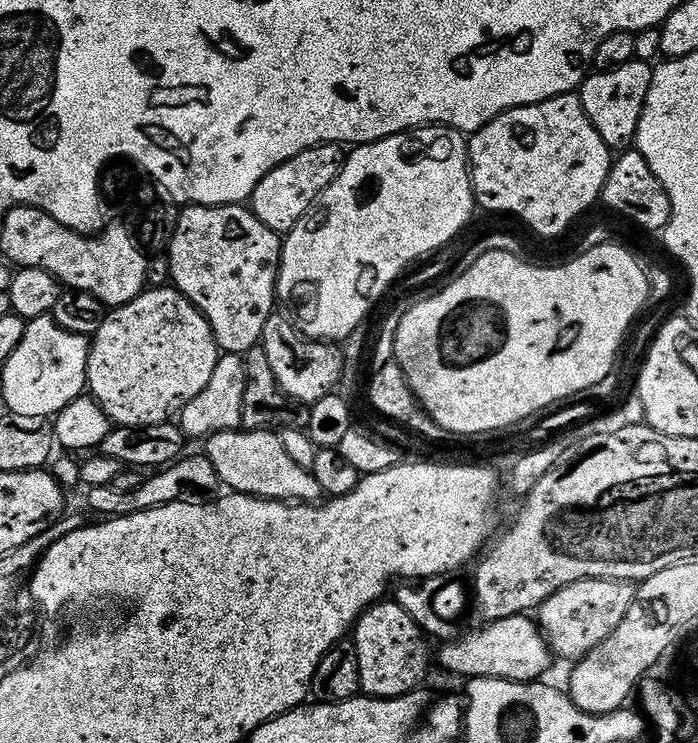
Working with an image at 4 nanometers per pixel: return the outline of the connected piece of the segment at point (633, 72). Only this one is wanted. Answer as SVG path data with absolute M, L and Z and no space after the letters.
M633 58L622 62L622 66L589 71L580 83L578 95L582 110L586 110L586 118L590 118L609 150L620 150L633 143L638 118L646 102L646 90L650 90L652 70L649 61Z

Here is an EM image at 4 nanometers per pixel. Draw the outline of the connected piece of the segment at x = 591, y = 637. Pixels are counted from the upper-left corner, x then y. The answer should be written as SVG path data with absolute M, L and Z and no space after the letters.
M575 580L554 590L554 594L535 609L534 616L548 647L557 657L565 656L572 662L612 633L614 626L622 622L633 595L633 585L627 580Z

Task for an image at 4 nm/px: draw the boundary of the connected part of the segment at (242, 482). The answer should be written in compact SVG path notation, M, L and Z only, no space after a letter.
M267 427L247 430L213 432L203 441L202 452L208 456L217 472L219 483L225 489L245 492L247 496L265 496L268 500L289 502L316 502L322 493L316 476L304 468L286 450L279 435Z

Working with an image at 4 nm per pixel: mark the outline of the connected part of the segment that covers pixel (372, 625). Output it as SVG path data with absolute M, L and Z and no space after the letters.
M381 598L371 604L356 620L350 639L355 644L358 654L358 678L360 692L363 695L381 698L405 696L406 693L421 687L420 679L428 668L429 641L426 639L424 629L418 627L414 618L410 618L410 614L406 614L406 610L402 610L402 606L398 606L395 599Z

